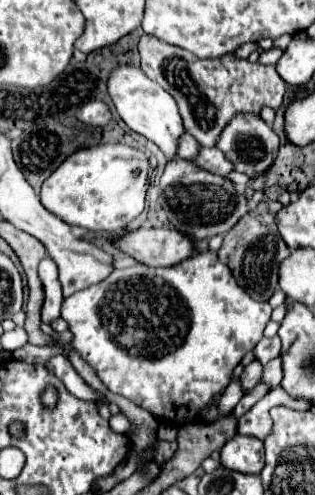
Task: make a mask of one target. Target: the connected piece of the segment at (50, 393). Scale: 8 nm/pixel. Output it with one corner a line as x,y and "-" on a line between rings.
49,385
49,387
43,391
43,395
41,395
41,405
43,405
45,409
49,409
49,411
57,405
57,389
55,389
53,385

